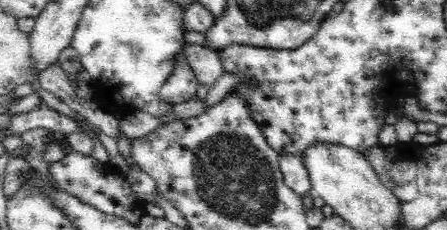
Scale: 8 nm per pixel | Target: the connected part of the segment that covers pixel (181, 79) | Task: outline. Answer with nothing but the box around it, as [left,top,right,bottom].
[154,51,198,106]

